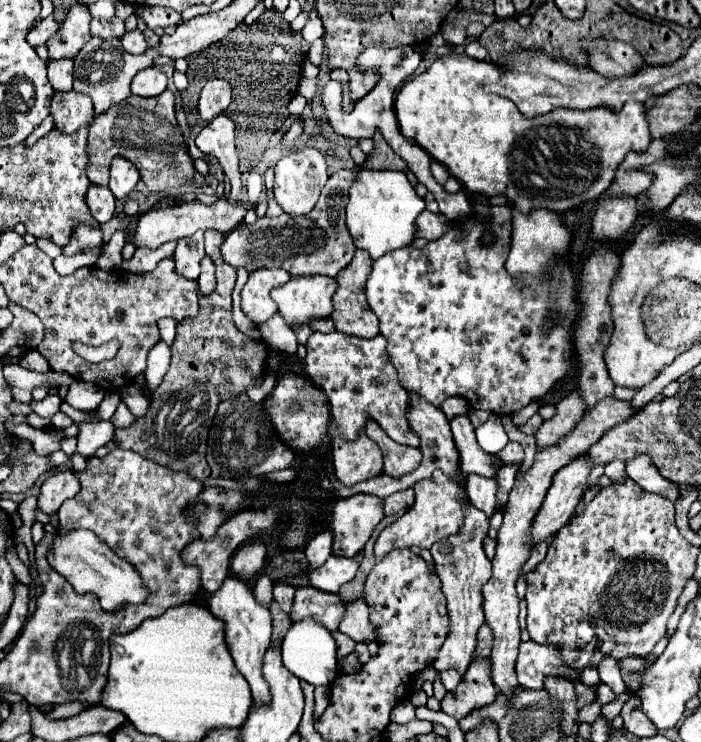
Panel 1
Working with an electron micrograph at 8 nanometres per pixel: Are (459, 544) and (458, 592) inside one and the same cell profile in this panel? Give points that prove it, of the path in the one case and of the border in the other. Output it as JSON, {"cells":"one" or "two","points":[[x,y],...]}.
{"cells":"one","points":[[460,584]]}

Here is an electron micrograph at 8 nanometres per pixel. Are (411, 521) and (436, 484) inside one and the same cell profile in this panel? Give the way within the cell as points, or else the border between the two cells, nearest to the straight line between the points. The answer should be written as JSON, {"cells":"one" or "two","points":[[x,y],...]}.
{"cells":"one","points":[[429,507]]}

